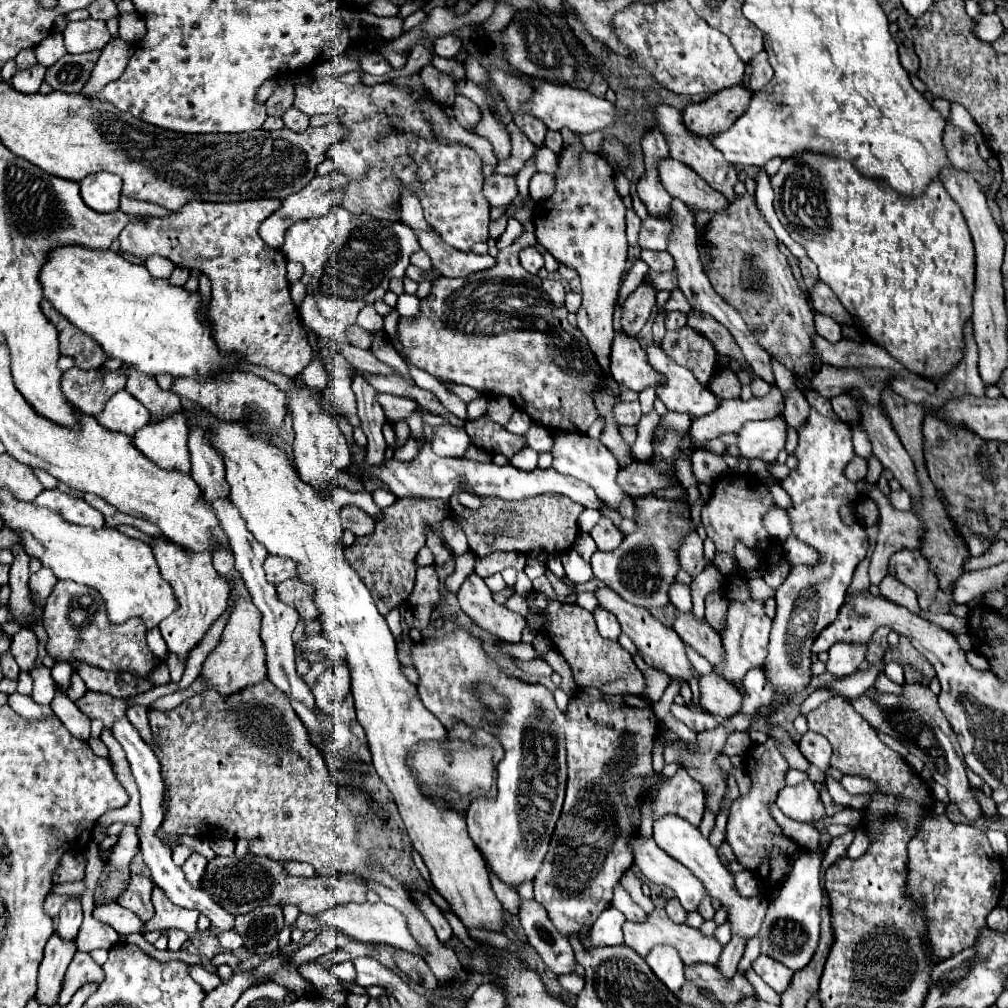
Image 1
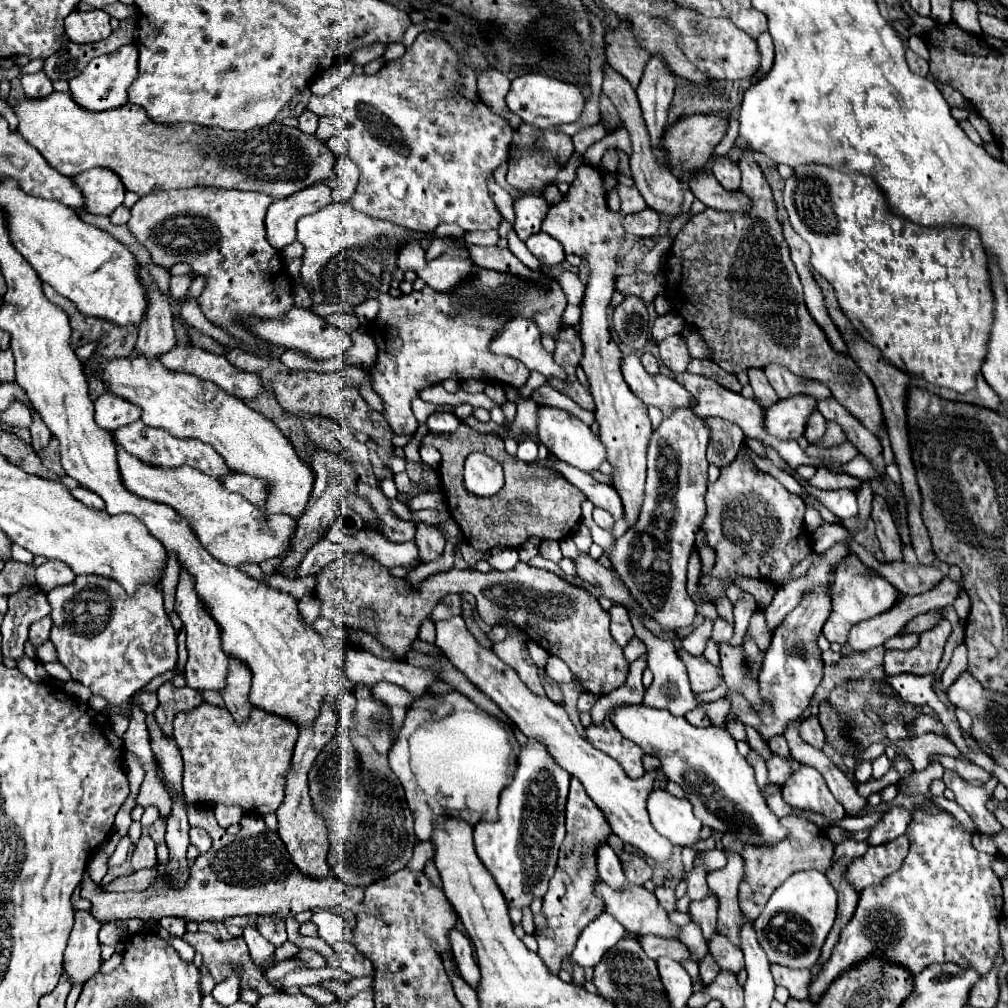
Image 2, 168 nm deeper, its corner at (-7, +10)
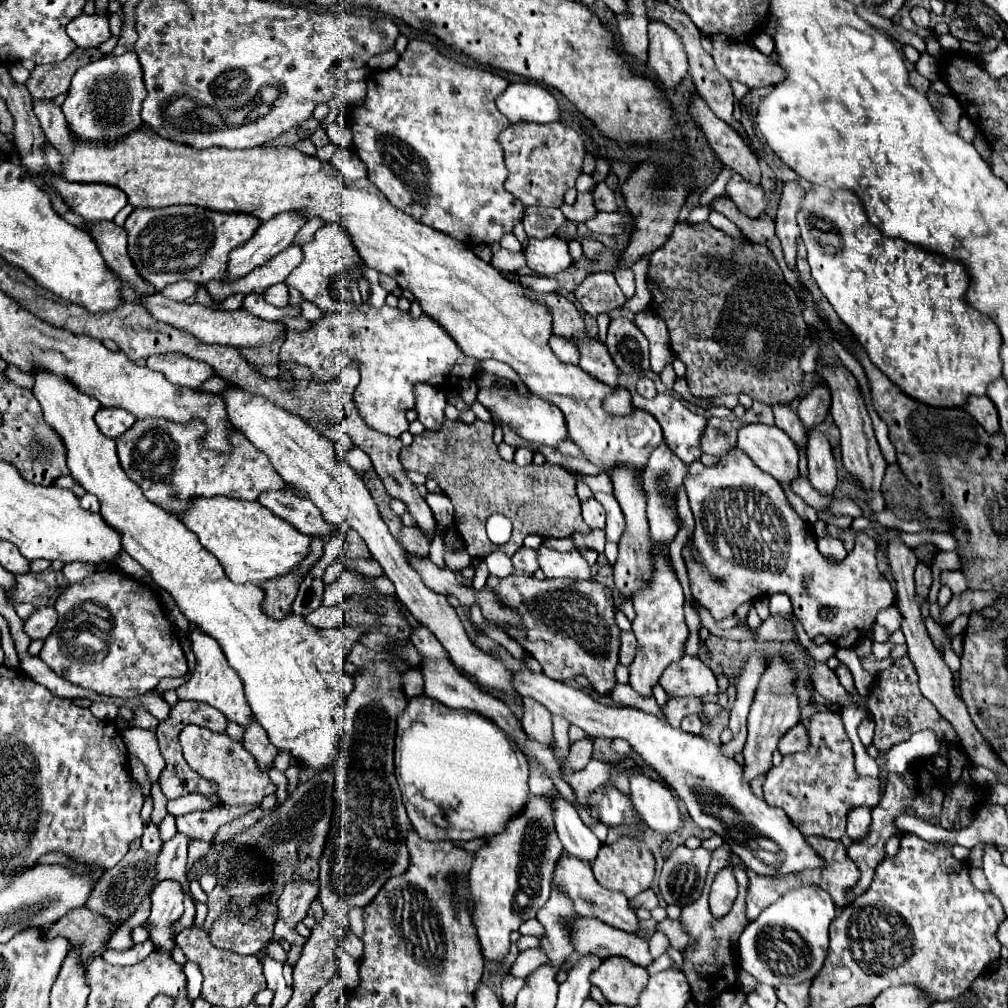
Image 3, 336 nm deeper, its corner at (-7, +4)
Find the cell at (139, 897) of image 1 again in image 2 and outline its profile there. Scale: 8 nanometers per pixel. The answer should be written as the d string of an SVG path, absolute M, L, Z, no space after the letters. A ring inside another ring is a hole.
M142 835L140 841L136 843L136 849L134 849L134 855L132 855L132 867L136 871L140 871L140 869L154 867L156 863L158 863L158 859L156 859L156 843L152 841L152 837Z

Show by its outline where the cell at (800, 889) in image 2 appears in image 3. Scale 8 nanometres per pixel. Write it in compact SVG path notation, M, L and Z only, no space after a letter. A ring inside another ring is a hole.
M804 885L784 893L742 931L738 939L740 967L772 987L782 983L796 985L806 979L814 979L822 969L828 951L828 927L834 919L836 905L824 889Z

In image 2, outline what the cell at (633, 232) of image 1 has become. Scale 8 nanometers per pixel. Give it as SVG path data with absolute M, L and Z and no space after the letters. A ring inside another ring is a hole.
M622 183L616 185L616 191L618 191L618 197L620 197L620 205L622 205L622 211L624 213L638 213L646 207L640 191L636 187L626 187Z

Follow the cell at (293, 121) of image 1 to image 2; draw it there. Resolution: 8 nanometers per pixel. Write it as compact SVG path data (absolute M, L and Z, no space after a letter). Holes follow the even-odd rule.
M304 111L300 117L298 117L298 123L300 123L300 131L306 133L306 135L314 135L316 133L316 127L318 127L318 115L312 113L312 111Z

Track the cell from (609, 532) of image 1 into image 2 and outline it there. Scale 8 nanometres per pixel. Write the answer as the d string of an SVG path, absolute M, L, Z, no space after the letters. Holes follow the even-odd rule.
M594 509L594 523L598 525L598 527L602 527L602 529L606 529L606 531L610 531L612 529L612 525L614 525L614 517L608 513L608 511L604 511L604 509Z

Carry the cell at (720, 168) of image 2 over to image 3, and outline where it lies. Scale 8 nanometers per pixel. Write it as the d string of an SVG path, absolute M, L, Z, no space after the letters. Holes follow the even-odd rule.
M738 173L730 177L726 185L726 193L736 203L736 207L748 217L758 217L766 209L766 197L762 187L752 187Z

